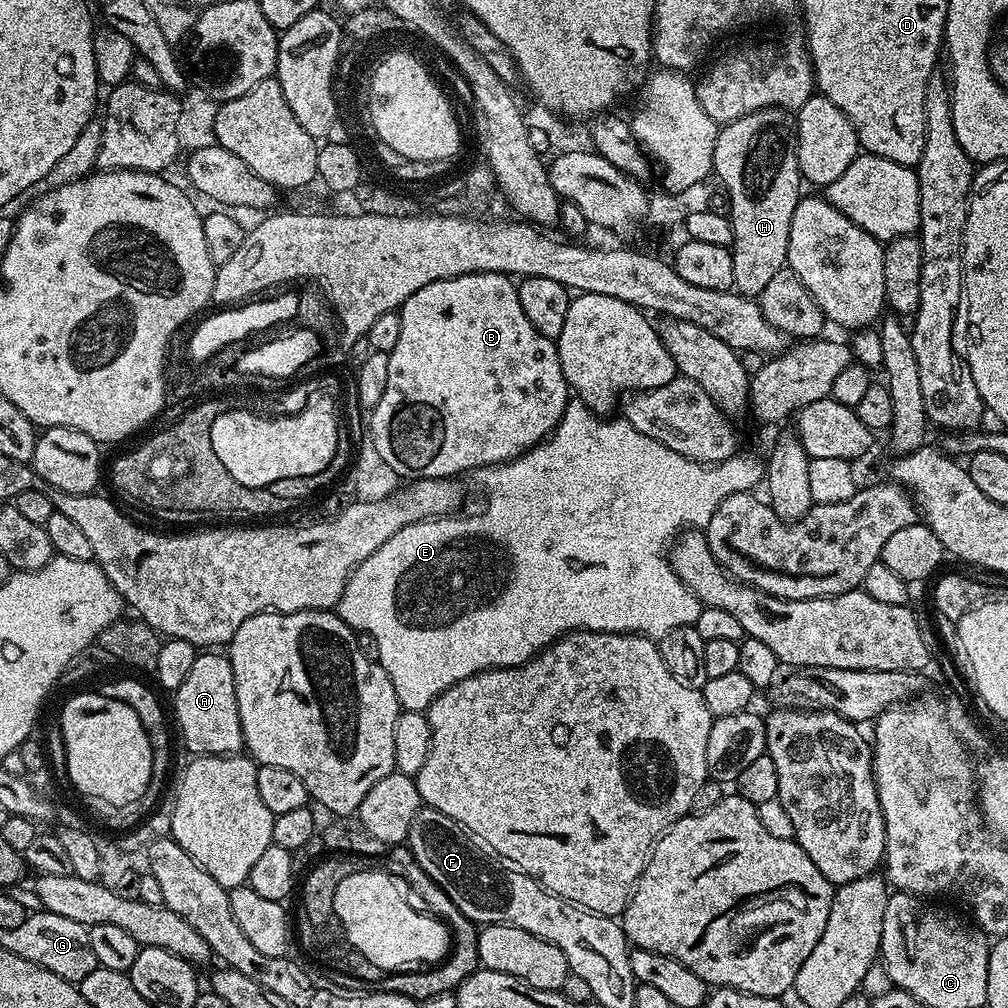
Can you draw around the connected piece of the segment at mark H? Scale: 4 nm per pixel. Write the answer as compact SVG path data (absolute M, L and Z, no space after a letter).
M763 108L754 114L746 114L734 122L723 125L717 131L712 172L721 180L728 194L728 206L732 222L732 265L735 291L749 298L759 297L766 285L785 268L788 262L788 243L790 242L790 218L802 198L800 184L802 177L796 157L796 129L791 111L783 108Z

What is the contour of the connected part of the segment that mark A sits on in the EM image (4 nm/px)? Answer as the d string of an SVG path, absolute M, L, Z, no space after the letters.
M204 650L197 655L193 668L190 670L190 674L186 677L186 682L182 682L182 686L174 694L174 700L176 700L176 720L174 716L174 724L180 727L180 736L184 739L186 747L192 751L192 754L199 754L201 756L230 756L239 753L244 748L244 739L242 738L242 722L238 718L238 698L236 697L236 687L234 686L234 670L230 666L227 655L221 654L220 656L216 650Z

